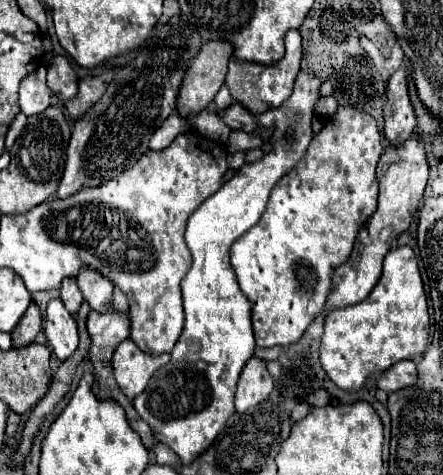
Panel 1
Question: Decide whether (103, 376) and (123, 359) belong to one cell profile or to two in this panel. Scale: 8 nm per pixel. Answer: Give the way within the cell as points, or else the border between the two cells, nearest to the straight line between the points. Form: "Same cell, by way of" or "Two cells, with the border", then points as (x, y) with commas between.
Two cells, with the border (130, 339), (124, 340), (116, 352), (114, 352), (112, 366), (118, 386), (130, 400), (133, 400)

